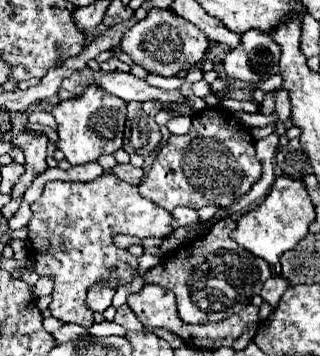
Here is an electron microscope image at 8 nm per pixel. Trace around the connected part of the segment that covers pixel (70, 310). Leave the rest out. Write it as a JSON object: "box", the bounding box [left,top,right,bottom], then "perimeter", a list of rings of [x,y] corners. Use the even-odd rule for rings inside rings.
{"box":[28,173,172,329],"perimeter":[[[104,173],[98,179],[90,183],[68,183],[68,181],[50,181],[44,187],[44,193],[38,201],[30,205],[32,219],[28,223],[28,235],[32,241],[32,261],[34,269],[40,275],[52,275],[54,277],[54,291],[52,291],[52,303],[50,311],[56,319],[64,323],[76,323],[84,329],[90,329],[94,323],[92,311],[86,307],[86,291],[90,285],[100,283],[108,275],[108,267],[114,267],[120,283],[128,283],[136,275],[138,267],[137,258],[131,255],[126,249],[118,249],[112,243],[112,235],[124,233],[134,237],[160,237],[166,239],[172,235],[172,213],[164,207],[152,203],[150,199],[144,199],[138,193],[138,187],[128,185],[126,181],[120,181],[112,173]]]}

